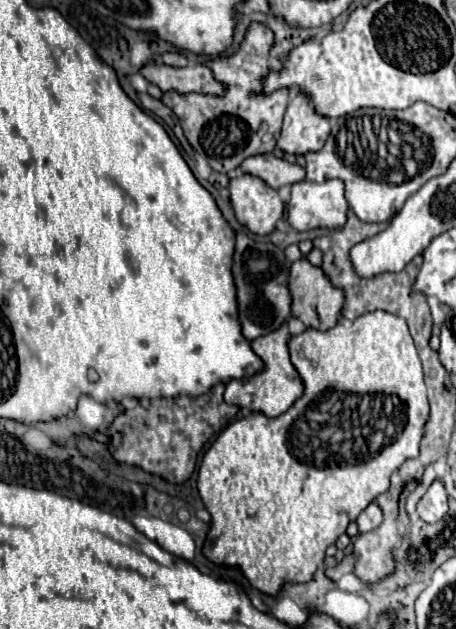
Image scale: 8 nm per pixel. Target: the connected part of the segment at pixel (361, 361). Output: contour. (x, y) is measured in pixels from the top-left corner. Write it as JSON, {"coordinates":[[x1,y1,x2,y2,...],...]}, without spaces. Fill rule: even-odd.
{"coordinates":[[372,311,364,313,354,321,338,321,330,331,316,331,316,329,306,329,300,335,292,335,288,339,288,349,290,349,290,359,292,365,296,367,302,383,304,383,304,393,300,399,294,401,294,405,278,415,278,417,266,417,260,411,252,411,250,417,242,417,234,421,230,427,226,427,216,441,210,445,210,449,204,453,200,471,198,471,198,493,202,497,204,507,212,515,210,529,202,547,202,555,216,563,216,565,226,565,226,567,238,567,244,577,250,581,254,589,268,597,276,597,284,583,306,583,314,577,316,569,324,561,324,553,330,545,336,543,336,539,346,533,346,527,350,521,358,517,360,511,364,511,380,493,384,493,390,487,390,475,410,457,418,455,420,441,424,437,424,425,428,423,428,397,426,397,426,385,424,385,424,375,422,375,422,365,420,357,416,351,416,345,412,341,412,335,408,333,406,321,386,313,386,311]]}

